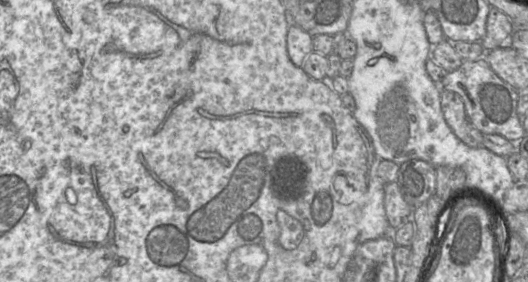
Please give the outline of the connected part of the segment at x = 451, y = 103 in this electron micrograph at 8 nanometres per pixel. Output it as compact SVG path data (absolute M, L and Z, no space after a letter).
M443 89L440 102L445 121L455 135L470 147L482 146L484 134L469 121L462 98L455 92Z

